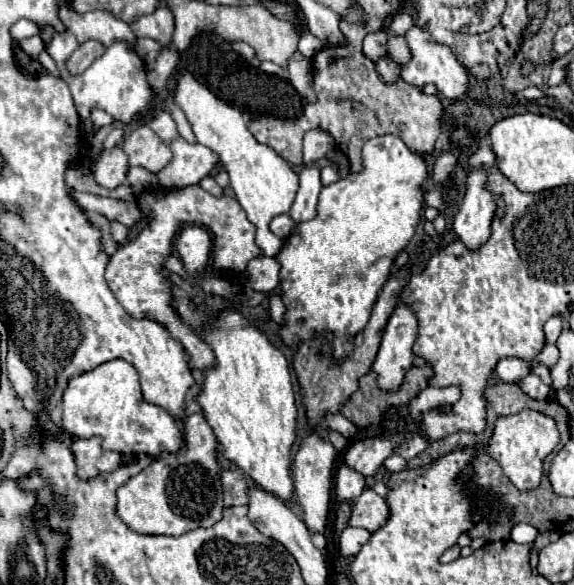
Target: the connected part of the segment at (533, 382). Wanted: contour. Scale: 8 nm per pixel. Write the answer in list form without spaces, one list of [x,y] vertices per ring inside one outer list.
[[[534,374],[527,375],[521,381],[520,387],[524,393],[536,400],[548,399],[555,396],[554,391]]]

